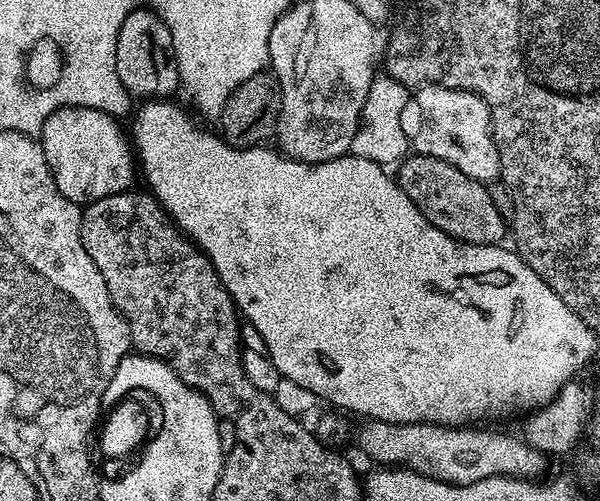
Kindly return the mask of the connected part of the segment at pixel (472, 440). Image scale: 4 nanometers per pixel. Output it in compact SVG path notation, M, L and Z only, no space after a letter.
M364 420L363 425L359 429L359 434L356 435L355 441L359 444L359 449L371 461L376 461L374 464L379 467L402 467L411 469L415 473L420 473L426 477L432 477L435 482L444 481L450 485L468 485L469 483L477 483L481 479L489 479L490 477L522 477L524 479L539 479L542 478L542 473L547 469L549 457L542 451L534 449L531 445L524 441L522 436L510 437L507 433L493 433L489 429L479 429L483 427L448 427L445 425L410 425L409 423L385 423L384 421Z

